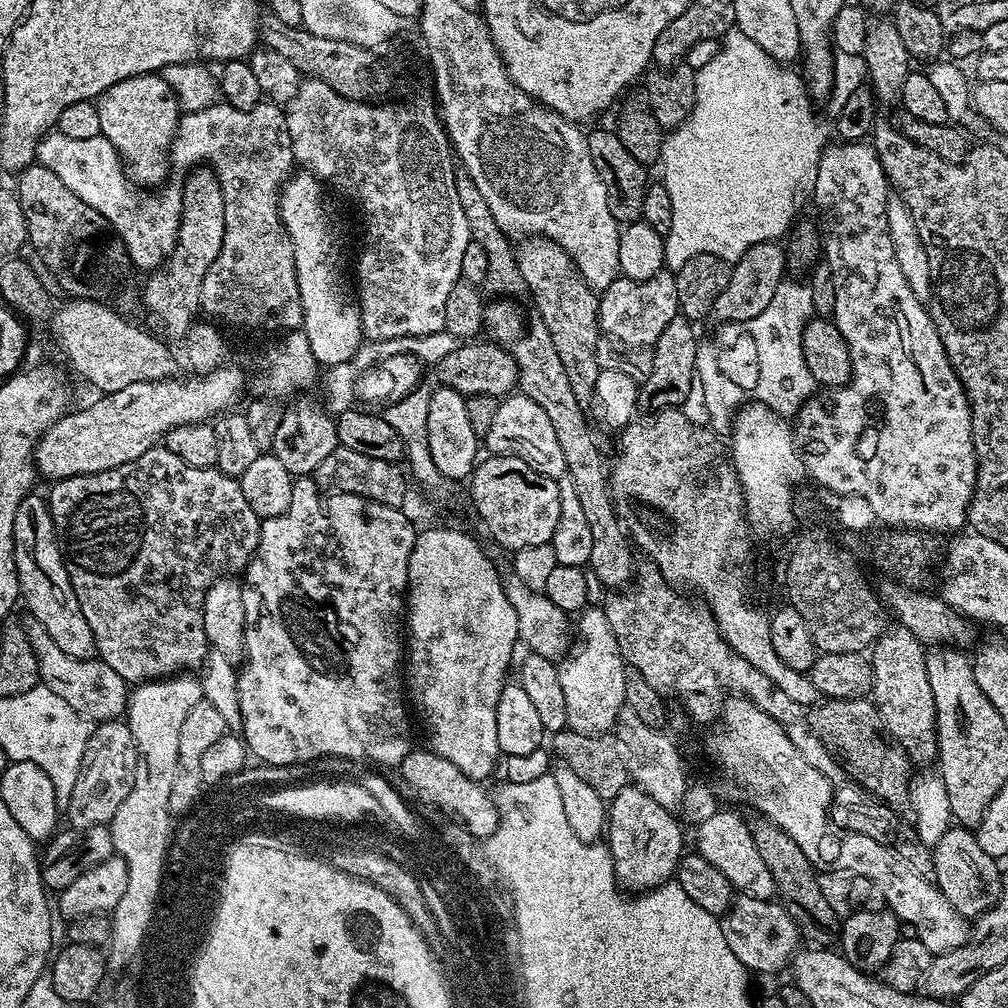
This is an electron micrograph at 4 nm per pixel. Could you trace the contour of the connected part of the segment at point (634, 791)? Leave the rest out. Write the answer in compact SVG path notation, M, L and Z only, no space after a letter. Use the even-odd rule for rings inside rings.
M635 786L621 790L607 805L606 847L612 854L616 883L621 889L639 894L675 877L686 847L684 832L672 816L675 815L669 809Z

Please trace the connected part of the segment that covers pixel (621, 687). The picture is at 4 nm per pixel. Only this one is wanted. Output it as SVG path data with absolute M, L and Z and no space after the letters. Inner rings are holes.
M593 606L585 607L583 611L579 613L578 619L580 619L580 621L578 621L577 624L575 621L574 632L575 634L577 632L580 637L578 637L577 640L575 638L572 647L567 651L567 654L559 661L558 664L558 679L562 681L562 694L566 697L566 718L568 719L568 728L573 732L577 732L578 734L602 734L603 732L612 732L616 727L616 719L619 718L621 709L625 707L624 691L626 690L626 665L620 656L618 642L614 638L614 634L610 630L610 626L606 622L606 614L604 613L603 607L592 607Z

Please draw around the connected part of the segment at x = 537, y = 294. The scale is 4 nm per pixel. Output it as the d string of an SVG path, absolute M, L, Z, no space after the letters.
M532 234L521 239L515 251L518 270L522 270L522 278L528 282L531 303L542 322L546 322L546 330L550 330L558 358L562 358L562 367L566 369L566 378L570 378L576 397L587 401L587 396L589 399L593 395L602 367L601 361L596 361L596 343L602 339L600 297L577 273L572 257L552 240Z

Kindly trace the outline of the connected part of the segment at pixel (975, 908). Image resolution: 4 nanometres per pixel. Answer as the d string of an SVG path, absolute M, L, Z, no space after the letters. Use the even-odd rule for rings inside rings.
M949 826L931 851L934 883L942 890L942 894L946 894L946 902L950 902L958 914L975 918L995 904L1002 887L1000 868L996 865L999 863L997 857L986 854L986 850L978 846L975 831L963 826Z

